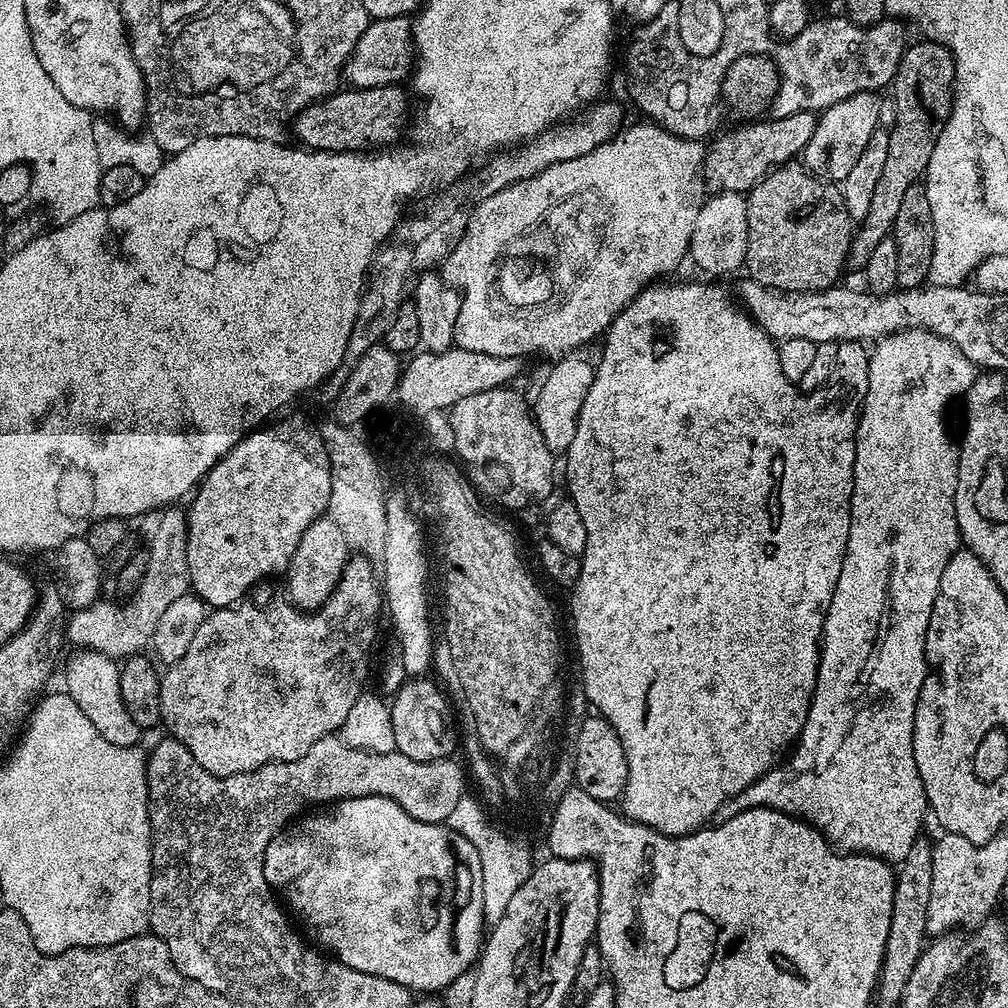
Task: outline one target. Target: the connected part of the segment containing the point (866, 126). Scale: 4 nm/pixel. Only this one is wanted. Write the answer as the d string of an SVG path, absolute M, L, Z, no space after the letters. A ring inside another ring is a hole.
M872 92L851 95L836 102L817 117L814 134L802 153L802 163L813 176L829 182L839 182L850 174L859 155L866 150L874 130L880 126L879 97Z

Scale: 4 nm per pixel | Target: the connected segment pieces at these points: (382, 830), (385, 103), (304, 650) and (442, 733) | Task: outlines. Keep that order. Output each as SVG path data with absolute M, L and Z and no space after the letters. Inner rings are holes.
M381 796L345 798L325 808L328 808L325 812L316 812L313 816L301 815L295 822L289 823L283 832L279 832L270 842L270 846L266 846L264 855L266 882L279 893L290 912L292 907L291 915L293 917L296 915L300 919L299 927L305 933L308 931L317 940L315 943L341 964L354 970L362 970L366 974L374 974L378 978L390 978L390 982L398 982L398 986L406 986L416 994L443 993L444 989L450 986L450 982L454 982L463 972L469 971L475 965L486 939L482 862L478 858L478 850L474 850L470 841L462 838L462 834L458 834L453 828L449 828L447 823L422 822L406 814L406 810L402 810L402 806L398 806L398 802L390 798Z
M387 84L381 88L337 90L323 100L316 100L296 115L290 132L305 149L313 152L362 152L369 146L392 146L401 139L408 96L403 87ZM397 139L397 140L396 140Z
M356 554L349 559L347 566L342 570L342 578L338 586L328 596L328 601L314 612L305 612L291 602L276 604L273 608L255 608L249 602L239 606L217 608L205 615L202 626L198 626L194 639L186 654L178 658L178 662L167 665L160 678L160 697L162 698L162 714L160 715L163 727L168 727L167 735L173 740L182 742L190 754L210 774L215 776L233 776L243 772L253 772L264 764L278 762L294 762L314 746L322 738L339 733L342 722L346 722L346 714L350 714L354 702L366 691L364 684L368 680L368 663L372 660L372 643L376 640L376 619L382 614L382 584L378 579L378 572L374 569L373 561Z
M408 678L391 697L396 751L414 762L447 760L456 748L456 728L452 725L452 708L440 688L429 678Z

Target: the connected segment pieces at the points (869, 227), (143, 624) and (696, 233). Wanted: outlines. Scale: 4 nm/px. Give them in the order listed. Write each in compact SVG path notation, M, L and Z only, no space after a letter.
M920 38L917 44L909 43L905 47L902 62L898 62L896 76L890 85L892 100L896 103L896 121L888 132L890 150L886 154L882 174L878 177L878 186L874 186L870 210L866 210L866 218L859 221L852 238L852 248L848 252L851 267L863 270L878 242L889 239L906 190L910 190L910 186L918 183L927 173L930 154L934 154L934 142L938 142L938 134L942 134L952 109L955 83L954 58L946 46Z
M169 506L159 516L160 521L152 532L152 541L146 545L149 556L146 574L135 592L131 593L132 604L111 604L107 598L101 598L95 604L75 609L66 620L66 640L69 645L77 644L74 645L77 649L92 649L113 658L127 658L143 653L152 643L154 626L158 626L162 613L177 598L189 595L187 511L180 506Z
M717 192L709 195L709 200L704 205L695 209L692 218L692 233L690 234L690 246L688 247L688 256L704 272L709 272L709 277L720 278L727 272L741 271L744 268L744 259L746 258L746 199L739 192Z

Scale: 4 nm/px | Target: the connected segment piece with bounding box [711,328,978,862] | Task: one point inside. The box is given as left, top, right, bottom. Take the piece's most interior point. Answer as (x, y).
(852, 776)

